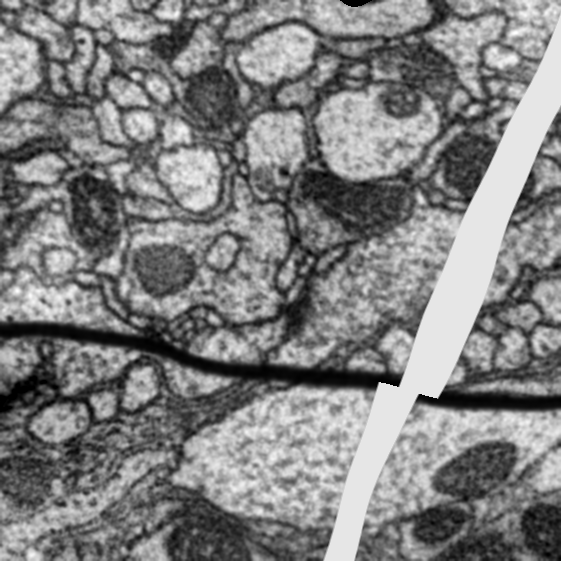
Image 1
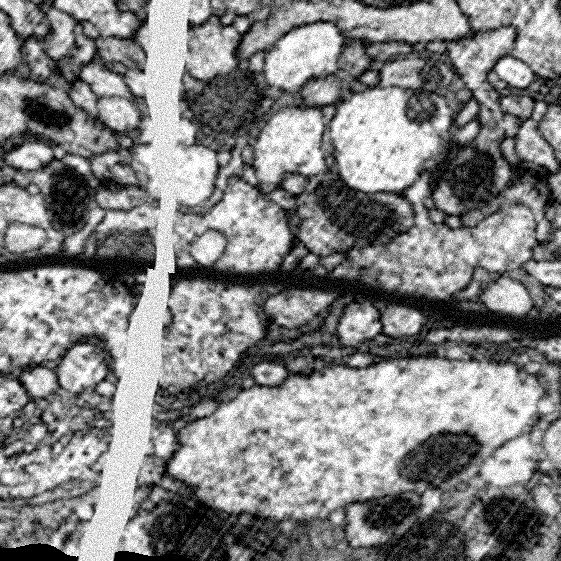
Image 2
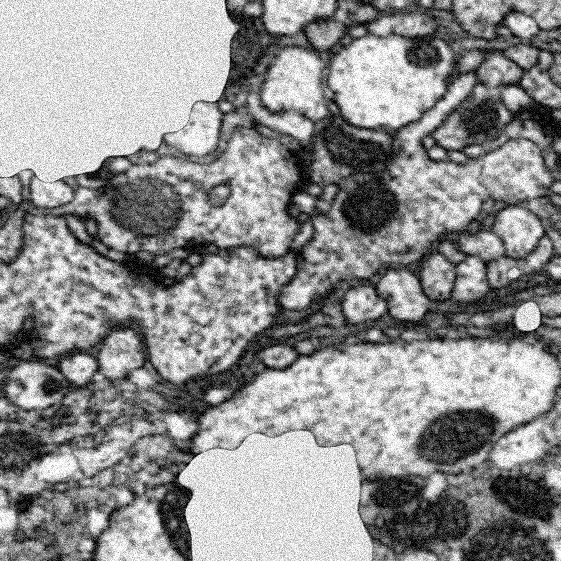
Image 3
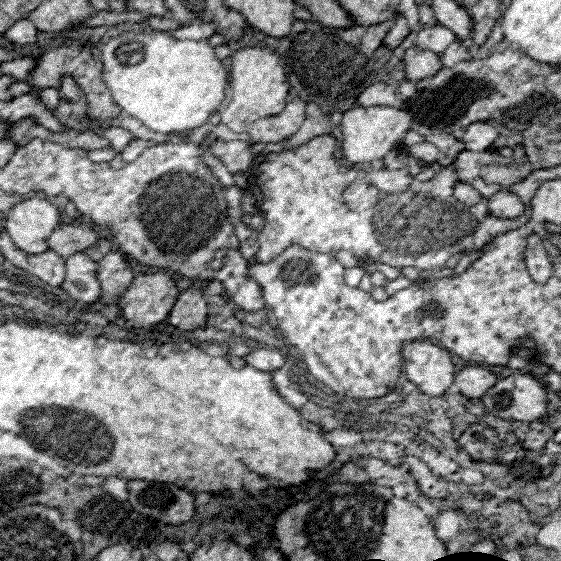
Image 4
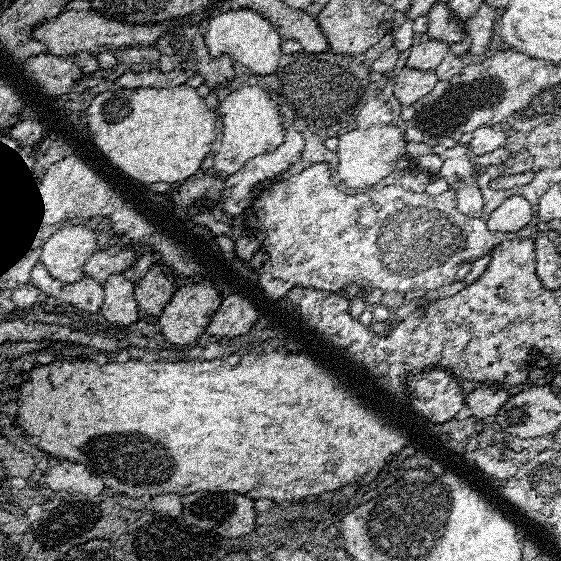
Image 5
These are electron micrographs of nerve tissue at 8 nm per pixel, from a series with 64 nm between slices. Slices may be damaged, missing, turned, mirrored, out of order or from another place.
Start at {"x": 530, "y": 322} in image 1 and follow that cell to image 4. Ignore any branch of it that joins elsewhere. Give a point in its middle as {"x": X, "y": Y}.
{"x": 68, "y": 240}

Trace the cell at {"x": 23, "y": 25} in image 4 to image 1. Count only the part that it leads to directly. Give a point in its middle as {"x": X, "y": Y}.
{"x": 501, "y": 60}

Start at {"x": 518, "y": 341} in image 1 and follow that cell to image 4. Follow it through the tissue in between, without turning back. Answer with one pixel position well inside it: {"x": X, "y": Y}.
{"x": 81, "y": 284}

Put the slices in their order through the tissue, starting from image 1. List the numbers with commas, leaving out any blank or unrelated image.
1, 2, 3, 5, 4

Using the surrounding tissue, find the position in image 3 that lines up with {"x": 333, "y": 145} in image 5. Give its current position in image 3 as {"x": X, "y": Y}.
{"x": 218, "y": 109}

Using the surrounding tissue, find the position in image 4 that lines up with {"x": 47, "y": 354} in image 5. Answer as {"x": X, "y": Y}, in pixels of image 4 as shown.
{"x": 5, "y": 324}

